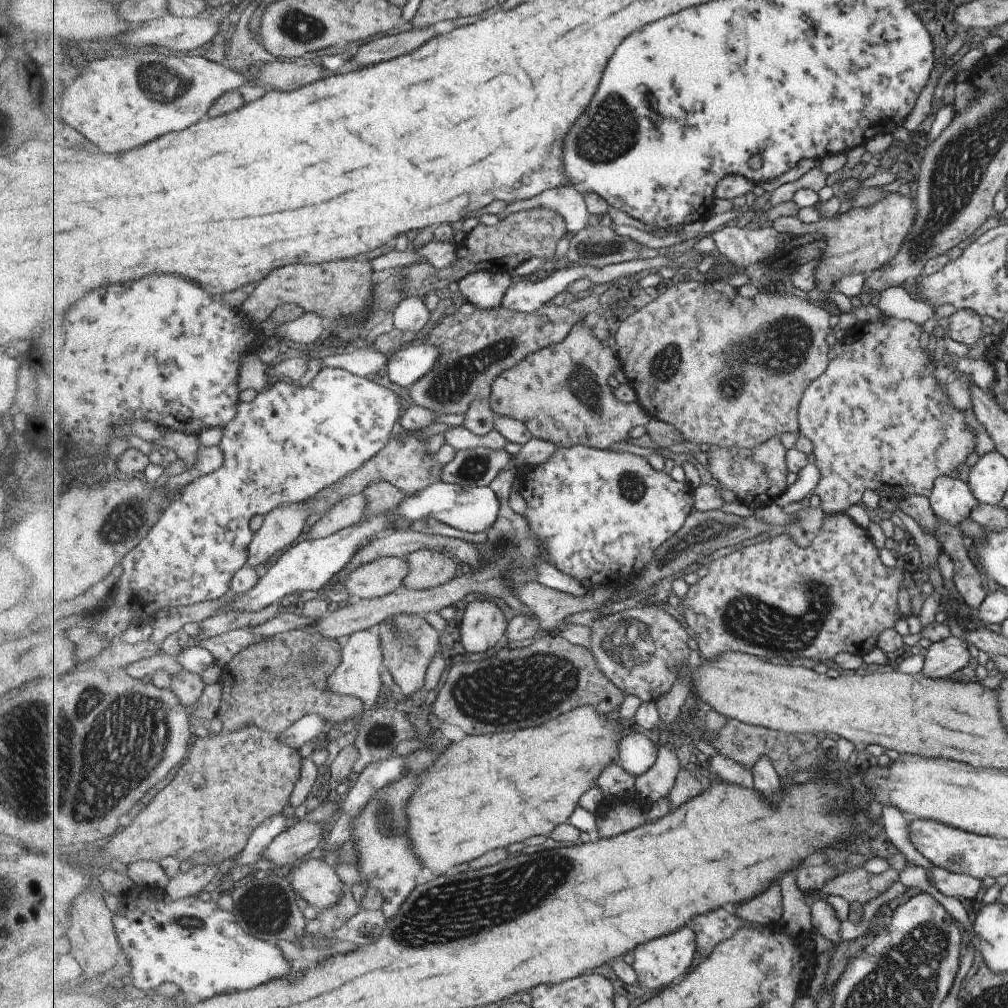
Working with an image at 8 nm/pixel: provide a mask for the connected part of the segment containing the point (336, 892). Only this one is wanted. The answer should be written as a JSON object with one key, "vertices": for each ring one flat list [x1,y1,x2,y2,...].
{"vertices":[[317,855,304,859,285,871,296,893,317,910,342,902,344,884,335,866,326,864]]}

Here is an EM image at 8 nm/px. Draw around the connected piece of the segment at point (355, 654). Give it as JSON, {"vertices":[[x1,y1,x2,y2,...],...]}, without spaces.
{"vertices":[[378,628,357,631,344,639,342,655,344,656,342,663,323,684,331,686,331,690,335,694,359,696,369,706,379,703,382,694,385,692,381,684,381,672,384,671,385,666,382,640]]}

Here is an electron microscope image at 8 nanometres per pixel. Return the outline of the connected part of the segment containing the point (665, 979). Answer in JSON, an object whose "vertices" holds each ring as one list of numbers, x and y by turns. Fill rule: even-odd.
{"vertices":[[689,925,683,927,675,934,651,940,643,946,639,946,634,950,635,970,638,974,639,986,646,991,661,990,661,988,669,987,671,984,678,982,677,978,683,978,689,968,693,966,697,954,697,938,695,938,695,931]]}

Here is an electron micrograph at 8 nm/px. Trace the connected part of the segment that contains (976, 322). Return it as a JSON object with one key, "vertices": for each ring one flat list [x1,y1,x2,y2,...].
{"vertices":[[959,309,951,316,939,322,938,333,947,334,955,342,971,347,978,340,984,340,985,325,979,315,969,309]]}

